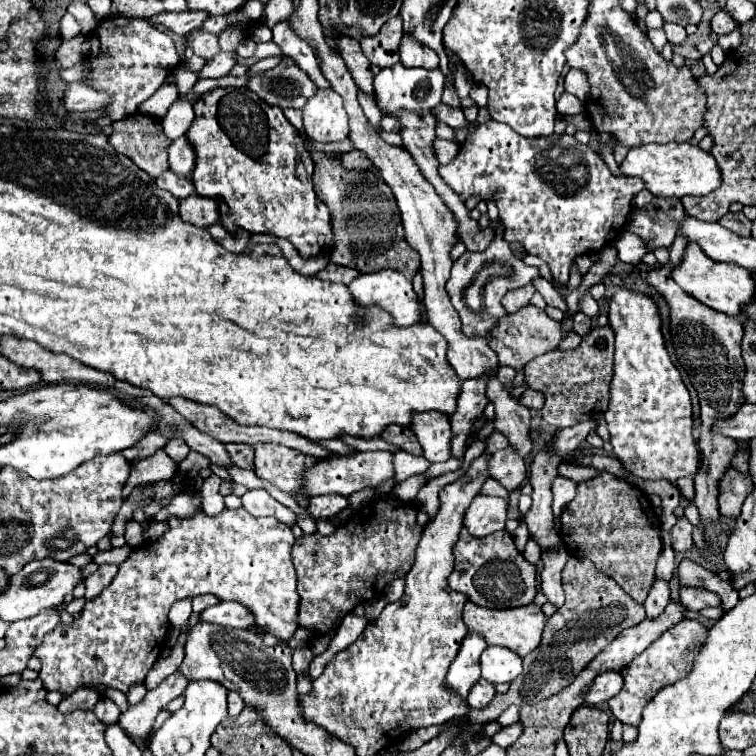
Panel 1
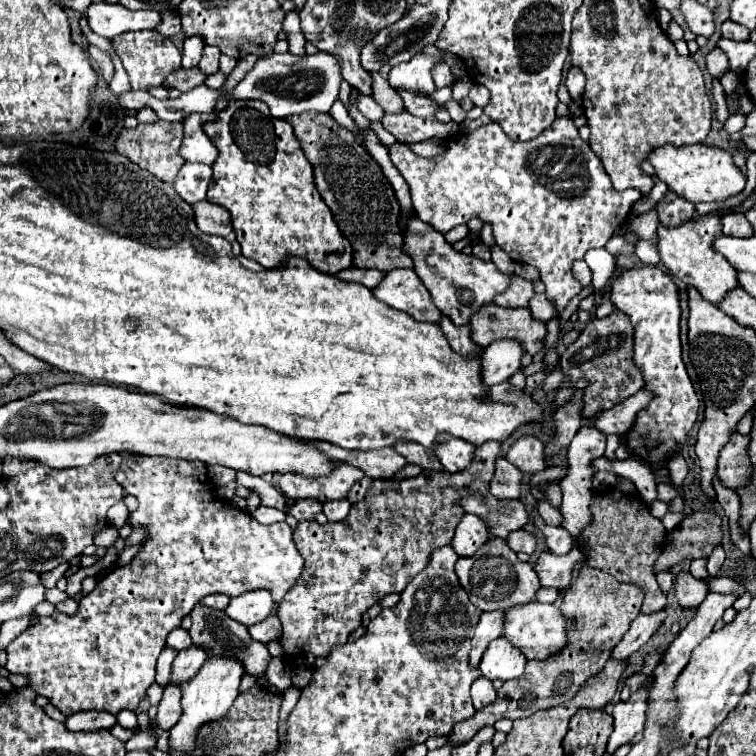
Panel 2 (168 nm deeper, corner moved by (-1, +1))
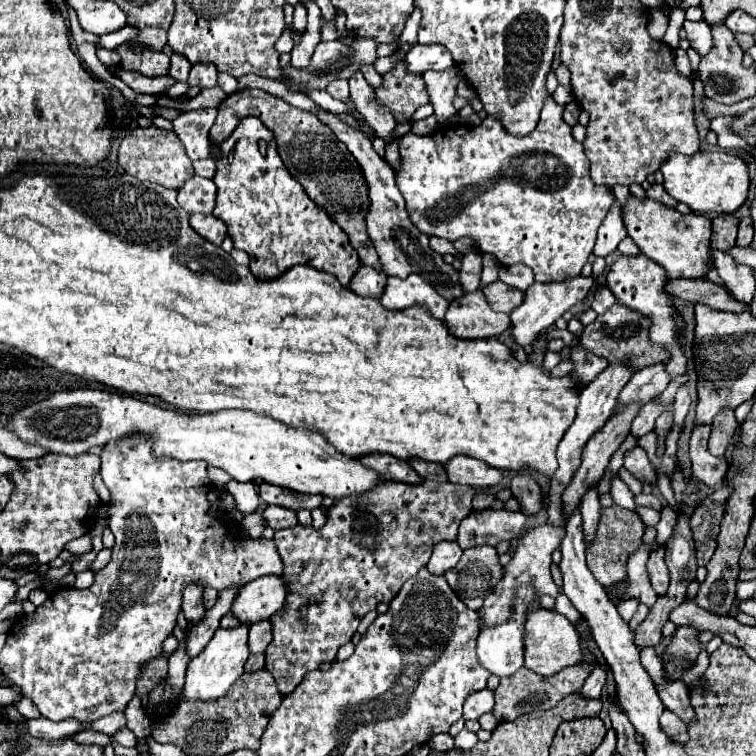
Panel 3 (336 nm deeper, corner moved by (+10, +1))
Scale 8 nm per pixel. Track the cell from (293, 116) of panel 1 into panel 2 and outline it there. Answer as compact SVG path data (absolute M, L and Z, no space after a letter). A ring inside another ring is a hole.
M297 114L287 116L299 138L307 160L315 170L315 186L333 212L341 234L355 248L353 266L377 268L381 272L393 268L413 268L413 260L403 250L399 226L401 206L395 190L381 172L381 166L355 140L353 132L339 126L329 114Z

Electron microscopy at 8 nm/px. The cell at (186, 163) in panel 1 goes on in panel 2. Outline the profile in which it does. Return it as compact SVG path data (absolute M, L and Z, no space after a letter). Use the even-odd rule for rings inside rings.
M191 114L187 120L183 120L185 136L183 136L183 144L179 148L179 156L185 162L201 162L201 164L209 164L209 166L215 162L215 158L217 158L215 146L203 132L203 124L209 122L211 118L215 118L215 114L207 114L207 116Z

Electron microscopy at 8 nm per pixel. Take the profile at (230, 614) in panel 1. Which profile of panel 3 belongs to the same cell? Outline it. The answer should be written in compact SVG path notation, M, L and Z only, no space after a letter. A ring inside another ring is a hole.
M260 576L242 586L240 594L232 604L232 612L240 622L260 622L268 620L276 610L282 610L288 588L284 586L282 576Z

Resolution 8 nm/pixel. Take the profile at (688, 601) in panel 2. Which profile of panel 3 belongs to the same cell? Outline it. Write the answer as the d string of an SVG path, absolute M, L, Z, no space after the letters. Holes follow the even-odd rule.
M658 546L656 550L650 552L650 560L646 564L646 570L648 570L648 578L650 578L652 588L658 594L664 594L668 590L668 582L670 582L668 568L664 564L664 546Z

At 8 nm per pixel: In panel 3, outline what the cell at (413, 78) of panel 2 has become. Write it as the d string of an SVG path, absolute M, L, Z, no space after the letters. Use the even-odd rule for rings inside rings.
M416 44L408 54L408 72L410 74L424 74L428 70L446 70L454 64L452 56L448 54L446 46L440 44Z

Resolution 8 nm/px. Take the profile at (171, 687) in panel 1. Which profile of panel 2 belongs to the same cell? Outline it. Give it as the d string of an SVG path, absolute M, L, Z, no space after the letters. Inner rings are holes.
M191 646L187 650L181 650L177 654L177 658L173 660L169 686L181 686L183 682L191 680L199 672L199 668L203 666L205 660L207 660L207 654L199 646Z

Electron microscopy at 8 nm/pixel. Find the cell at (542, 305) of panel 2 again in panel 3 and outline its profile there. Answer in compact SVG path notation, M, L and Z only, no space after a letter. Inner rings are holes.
M578 274L578 278L566 278L564 282L550 282L550 284L538 284L534 282L528 290L526 290L526 298L522 302L522 306L518 306L512 314L512 336L516 340L516 344L520 346L528 346L534 342L534 338L546 330L548 326L552 326L558 318L562 318L562 314L572 308L574 304L578 304L580 300L586 298L586 294L590 292L594 280L590 276L582 276Z

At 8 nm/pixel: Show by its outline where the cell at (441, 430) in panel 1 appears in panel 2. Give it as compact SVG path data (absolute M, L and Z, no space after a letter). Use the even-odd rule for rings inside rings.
M447 438L447 442L439 442L439 446L435 446L433 452L447 472L459 472L471 464L475 446L463 442L461 438Z

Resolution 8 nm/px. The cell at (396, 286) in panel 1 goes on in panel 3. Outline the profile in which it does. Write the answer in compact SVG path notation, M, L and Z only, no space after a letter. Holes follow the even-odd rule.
M410 274L408 278L388 278L386 290L380 298L382 306L388 310L404 310L410 306L428 306L434 318L444 318L448 310L448 300L436 292L436 288L426 282L420 274Z

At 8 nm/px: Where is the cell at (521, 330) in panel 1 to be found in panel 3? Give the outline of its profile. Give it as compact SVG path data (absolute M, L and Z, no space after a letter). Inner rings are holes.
M474 290L450 304L446 326L456 338L494 338L506 330L506 314L490 310L482 290Z

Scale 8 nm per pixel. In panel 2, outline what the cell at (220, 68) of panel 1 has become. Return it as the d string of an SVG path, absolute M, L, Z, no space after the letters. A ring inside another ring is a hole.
M179 68L179 70L175 70L173 74L169 74L169 76L165 78L163 86L165 86L165 88L177 88L177 90L181 90L181 92L187 92L187 90L203 84L205 78L207 78L207 76L205 76L199 68L189 68L189 70L187 70L187 68Z

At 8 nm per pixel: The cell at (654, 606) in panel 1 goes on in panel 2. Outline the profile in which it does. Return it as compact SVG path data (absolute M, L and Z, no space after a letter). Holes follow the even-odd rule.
M659 610L659 612L655 612L655 614L639 614L639 616L631 622L631 628L629 628L627 634L623 636L623 640L615 646L613 658L625 660L625 658L631 656L635 650L639 650L639 648L653 636L653 632L663 624L665 616L667 616L665 610Z

